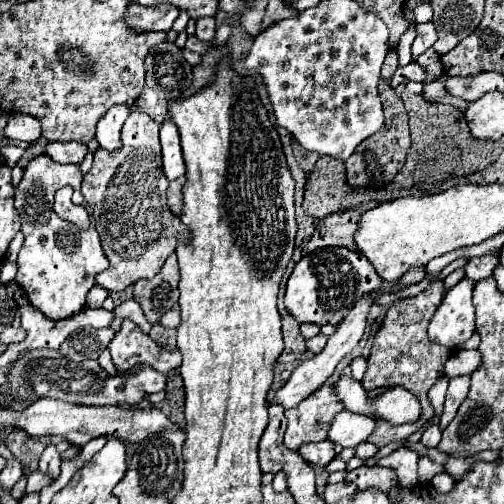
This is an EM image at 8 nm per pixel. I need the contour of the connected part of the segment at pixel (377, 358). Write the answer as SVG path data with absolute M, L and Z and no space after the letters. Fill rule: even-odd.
M436 280L424 292L420 292L412 298L404 298L404 300L394 302L388 308L382 326L374 334L374 344L372 344L372 350L370 350L370 356L368 356L368 368L366 368L362 386L366 390L374 390L374 388L380 388L380 386L382 388L402 386L402 388L410 390L422 404L422 420L416 422L416 424L393 426L381 418L375 418L376 430L372 432L368 442L376 444L378 448L382 448L390 442L396 442L396 440L406 440L412 432L416 432L420 426L424 426L434 416L434 408L428 400L428 390L432 388L432 384L436 384L438 378L444 376L444 362L448 360L450 352L444 346L434 344L434 342L428 340L426 326L428 326L434 310L438 308L442 296L444 296L442 282ZM440 366L442 366L442 372L440 372Z

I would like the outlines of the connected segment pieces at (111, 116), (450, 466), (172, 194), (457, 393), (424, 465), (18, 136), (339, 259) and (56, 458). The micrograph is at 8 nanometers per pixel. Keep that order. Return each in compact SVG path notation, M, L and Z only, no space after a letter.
M114 106L108 110L108 114L104 114L104 118L100 118L96 126L96 140L102 148L110 152L120 148L120 128L128 114L130 114L128 106Z
M474 454L474 456L464 456L464 458L450 458L448 464L444 464L444 466L446 466L446 472L454 480L460 480L460 478L464 478L470 472L472 464L474 462L480 462L480 460L482 460L482 456L480 454Z
M180 176L178 180L172 180L170 182L170 186L168 186L168 206L170 206L170 210L178 216L180 214L180 210L182 210L182 186L184 186L184 182L186 182L186 178L184 176Z
M470 376L450 378L446 402L444 402L444 410L442 410L442 414L440 414L440 428L442 428L442 430L444 430L444 428L448 426L448 422L456 416L460 404L464 402L464 398L466 398L466 394L468 394L468 386L470 386Z
M420 456L420 472L418 472L418 480L428 484L432 480L432 476L436 476L438 472L442 472L444 466L432 462L428 456Z
M12 114L8 118L8 126L4 134L14 140L34 142L40 138L40 120L30 114Z
M320 248L304 256L292 270L286 282L284 304L298 322L312 322L318 326L338 324L348 310L366 294L380 288L380 276L364 254L348 248Z
M48 444L40 456L40 466L38 466L42 472L58 478L60 474L60 452L56 450L54 444Z

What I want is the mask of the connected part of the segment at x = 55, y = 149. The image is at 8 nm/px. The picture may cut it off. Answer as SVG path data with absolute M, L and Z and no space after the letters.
M48 142L46 154L56 162L74 162L80 164L86 156L88 148L80 142Z

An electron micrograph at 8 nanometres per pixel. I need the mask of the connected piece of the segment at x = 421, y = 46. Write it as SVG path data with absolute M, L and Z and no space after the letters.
M432 22L416 24L416 40L414 40L414 44L412 44L412 58L416 58L418 54L422 54L424 50L428 50L434 42L436 42L434 24L432 24Z

